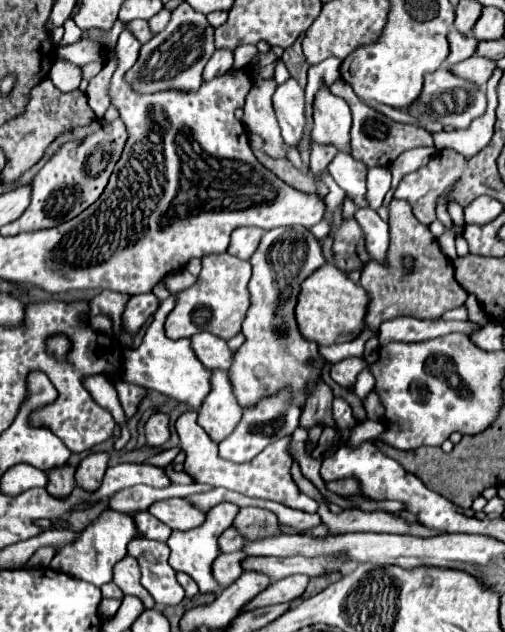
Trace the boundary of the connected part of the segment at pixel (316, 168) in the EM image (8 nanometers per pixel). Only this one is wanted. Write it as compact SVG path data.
M312 144L312 154L310 154L310 174L316 182L316 194L320 194L320 200L324 202L326 194L328 194L328 188L326 184L322 182L322 174L328 172L328 164L332 162L332 158L336 156L336 148L332 146L320 146L320 144Z

